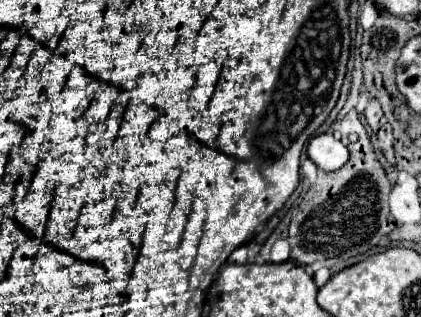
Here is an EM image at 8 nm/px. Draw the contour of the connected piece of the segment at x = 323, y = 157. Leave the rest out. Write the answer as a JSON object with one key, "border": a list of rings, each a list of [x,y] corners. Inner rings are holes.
{"border":[[[316,134],[308,142],[308,158],[324,172],[334,172],[348,162],[346,146],[330,134]]]}

